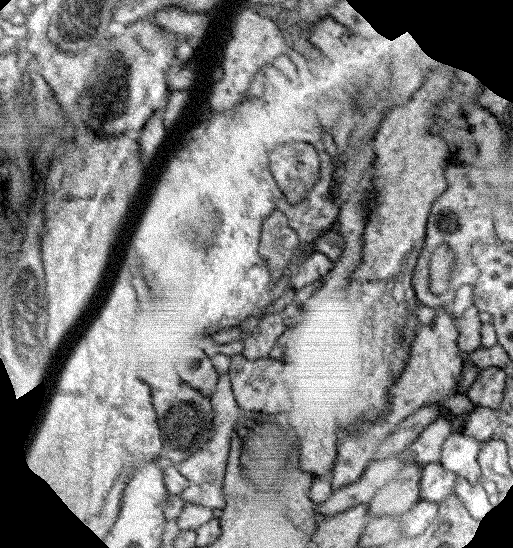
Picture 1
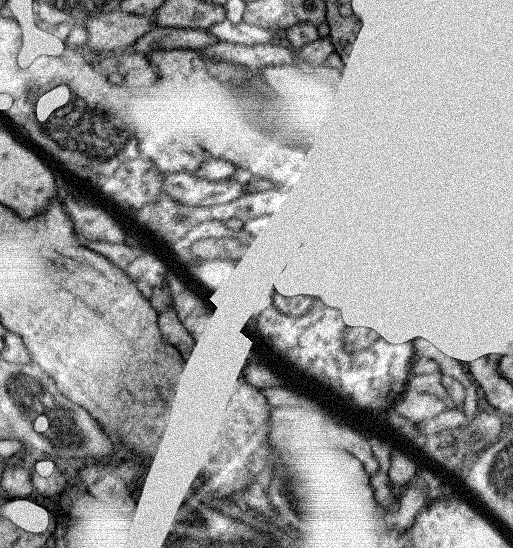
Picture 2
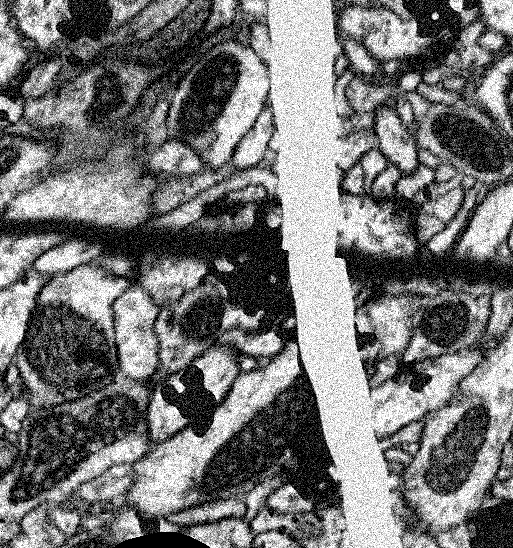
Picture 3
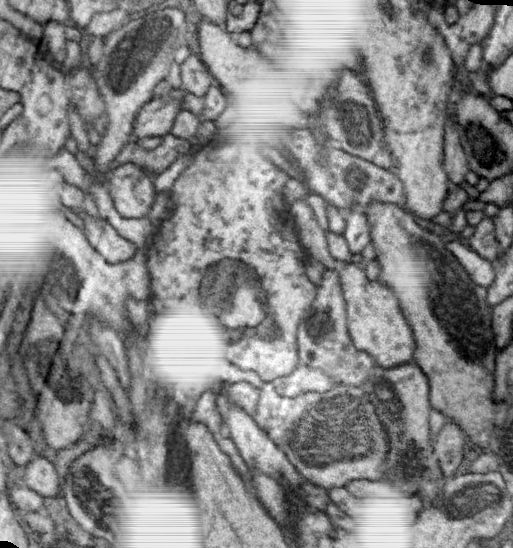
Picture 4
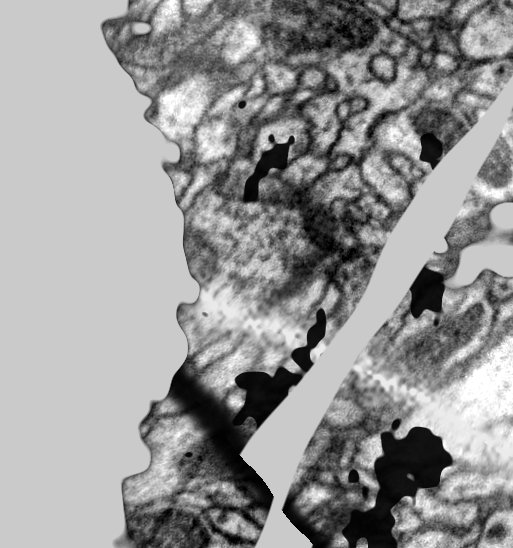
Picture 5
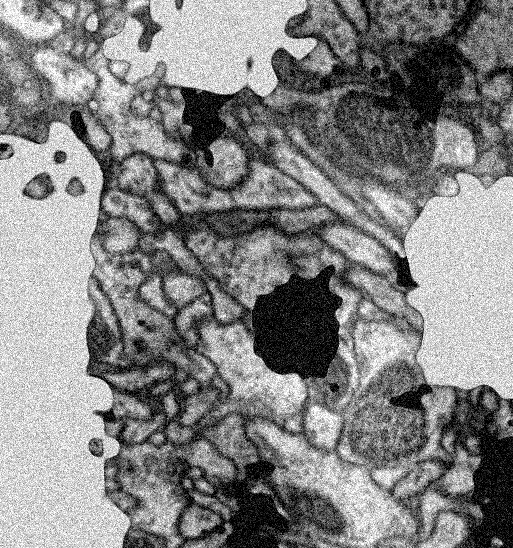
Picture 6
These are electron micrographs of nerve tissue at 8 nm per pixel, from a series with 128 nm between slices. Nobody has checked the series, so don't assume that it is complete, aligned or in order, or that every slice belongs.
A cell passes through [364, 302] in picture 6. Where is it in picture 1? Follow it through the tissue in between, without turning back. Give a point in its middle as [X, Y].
[265, 385]

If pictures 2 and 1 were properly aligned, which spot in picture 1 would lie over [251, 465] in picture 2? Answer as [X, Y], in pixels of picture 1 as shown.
[96, 186]

